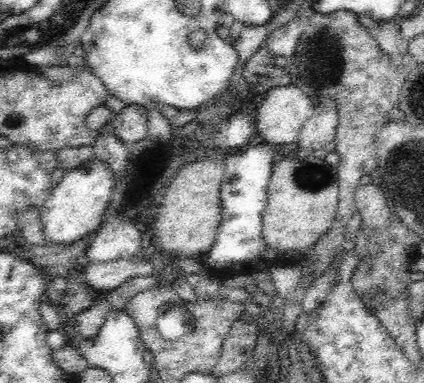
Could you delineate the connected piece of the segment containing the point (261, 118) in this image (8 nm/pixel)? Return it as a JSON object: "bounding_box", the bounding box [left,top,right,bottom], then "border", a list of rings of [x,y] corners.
{"bounding_box":[256,86,314,146],"border":[[[277,86],[267,91],[256,105],[258,141],[267,144],[289,144],[294,146],[305,121],[314,113],[314,106],[306,92],[297,86]]]}

